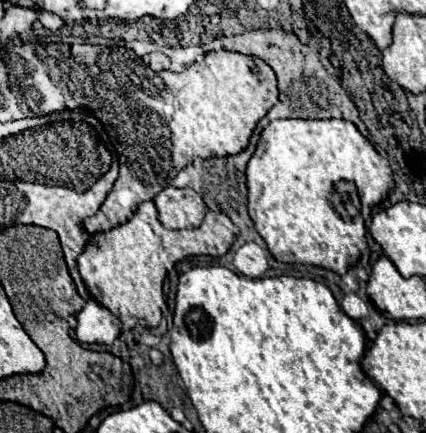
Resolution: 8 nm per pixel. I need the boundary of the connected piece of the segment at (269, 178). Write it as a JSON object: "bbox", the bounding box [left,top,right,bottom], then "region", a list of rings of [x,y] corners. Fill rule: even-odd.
{"bbox":[246,119,394,275],"region":[[[276,119],[270,121],[258,137],[256,151],[246,167],[246,187],[250,219],[276,261],[318,265],[344,275],[368,250],[364,219],[371,217],[375,204],[388,197],[394,189],[394,179],[386,159],[378,155],[354,123],[346,119]],[[352,183],[354,189],[358,189],[356,197],[360,197],[356,209],[348,211],[354,217],[346,221],[346,197],[352,193],[348,191]]]}

